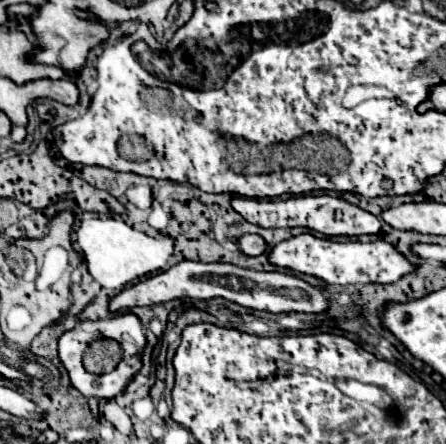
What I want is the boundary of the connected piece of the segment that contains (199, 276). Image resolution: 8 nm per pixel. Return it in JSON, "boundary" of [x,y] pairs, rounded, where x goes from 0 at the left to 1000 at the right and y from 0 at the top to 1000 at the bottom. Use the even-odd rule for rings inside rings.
{"boundary":[[[410,586],[361,617],[316,631],[312,640],[294,649],[280,649],[271,662],[262,662],[249,676],[244,694],[249,703],[267,703],[280,694],[298,694],[298,689],[339,689],[339,685],[374,680],[388,671],[442,671],[442,676],[504,671],[549,694],[594,698],[594,703],[617,703],[617,707],[621,703],[720,707],[738,698],[738,671],[729,653],[688,640],[661,617],[576,613],[576,608],[549,608],[522,595],[460,595],[460,590],[428,590],[428,586]]]}

